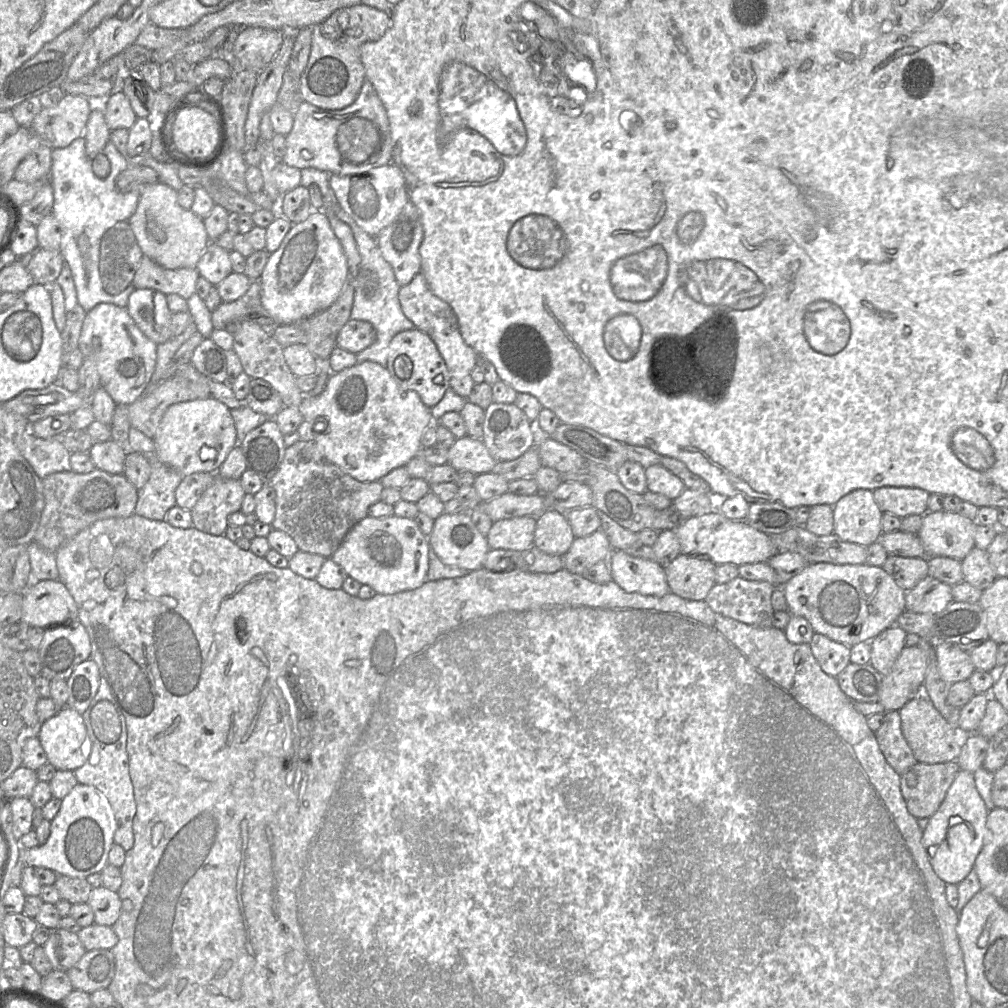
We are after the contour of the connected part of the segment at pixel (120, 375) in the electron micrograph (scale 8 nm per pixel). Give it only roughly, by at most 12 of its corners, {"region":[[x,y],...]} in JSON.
{"region":[[127,308],[86,313],[78,348],[100,386],[130,405],[148,386],[157,344]]}

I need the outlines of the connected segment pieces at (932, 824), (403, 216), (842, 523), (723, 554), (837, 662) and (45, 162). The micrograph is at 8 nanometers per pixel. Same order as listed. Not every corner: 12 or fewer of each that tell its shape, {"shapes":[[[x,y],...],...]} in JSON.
{"shapes":[[[960,769],[923,845],[939,878],[959,884],[985,844],[988,809]],[[409,200],[377,236],[398,284],[421,271],[423,226]],[[872,490],[834,505],[833,533],[867,547],[882,534]],[[717,508],[670,530],[681,554],[715,565],[767,563],[769,535]],[[816,633],[809,644],[821,669],[837,677],[851,647]],[[42,143],[18,165],[14,179],[50,175],[52,148]]]}

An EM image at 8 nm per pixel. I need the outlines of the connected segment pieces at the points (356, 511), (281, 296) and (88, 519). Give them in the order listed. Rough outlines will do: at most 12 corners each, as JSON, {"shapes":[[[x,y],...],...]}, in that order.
{"shapes":[[[314,441],[269,480],[272,529],[330,558],[380,500]],[[323,210],[292,224],[259,278],[275,325],[331,306],[349,279]],[[97,468],[42,479],[34,542],[53,553],[97,520],[134,514],[138,489]]]}

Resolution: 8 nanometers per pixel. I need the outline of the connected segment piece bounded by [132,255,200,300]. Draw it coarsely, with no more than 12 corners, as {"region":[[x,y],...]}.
{"region":[[143,255],[132,285],[187,300],[196,268],[166,269]]}

